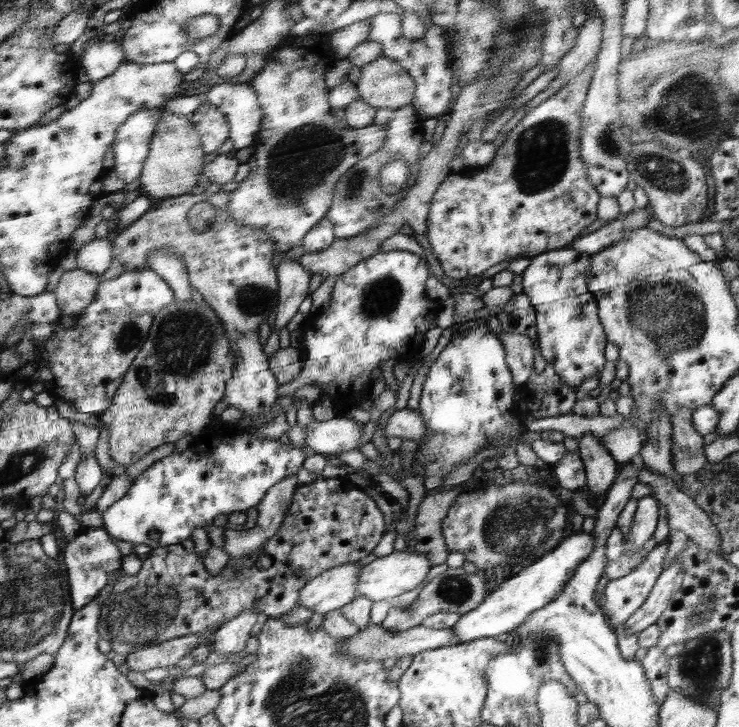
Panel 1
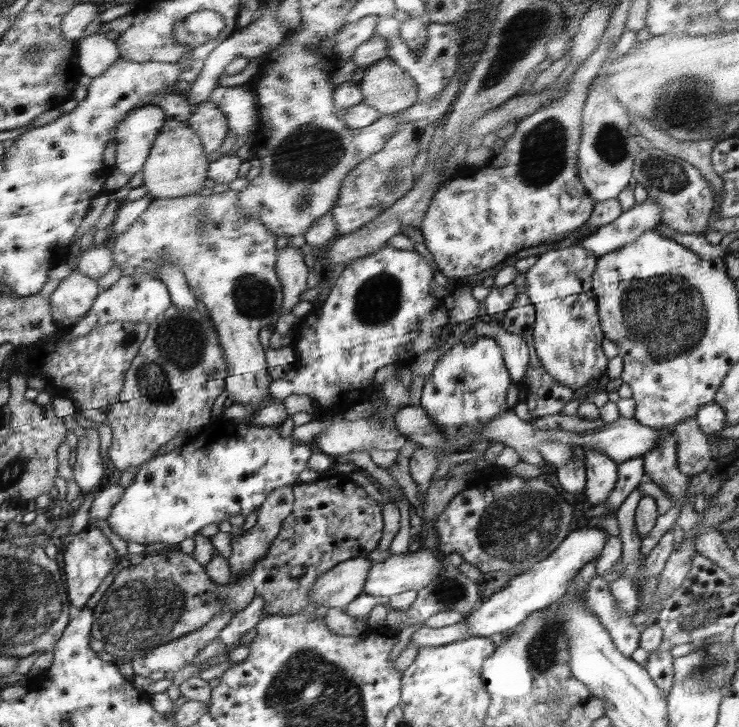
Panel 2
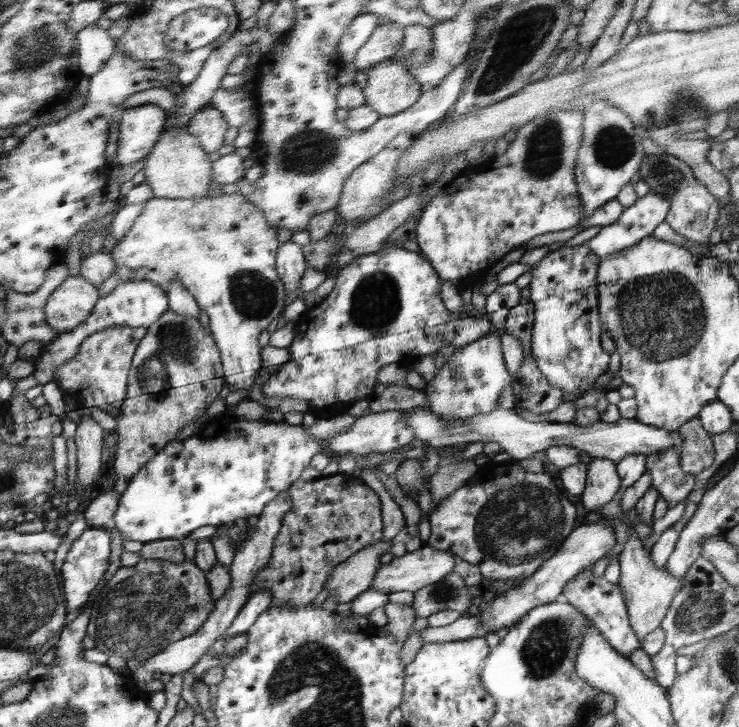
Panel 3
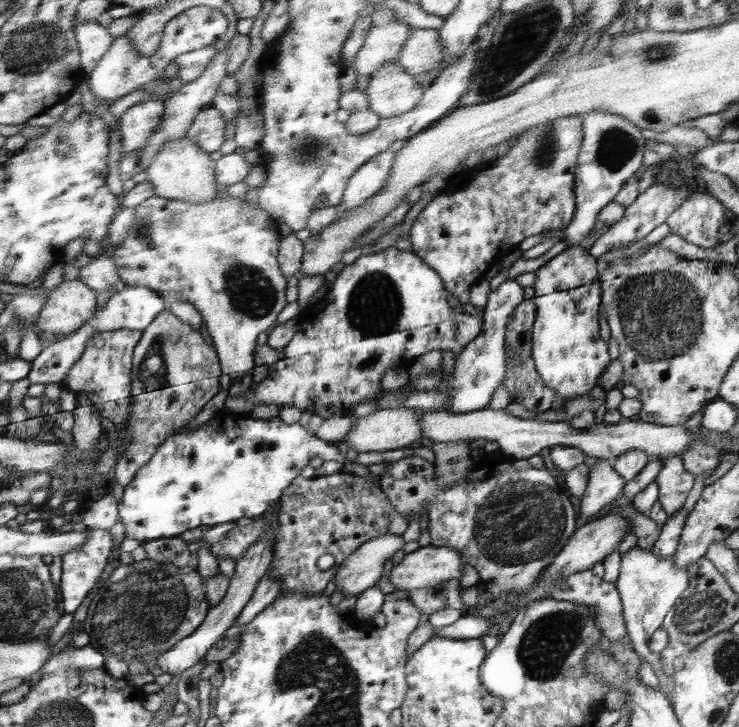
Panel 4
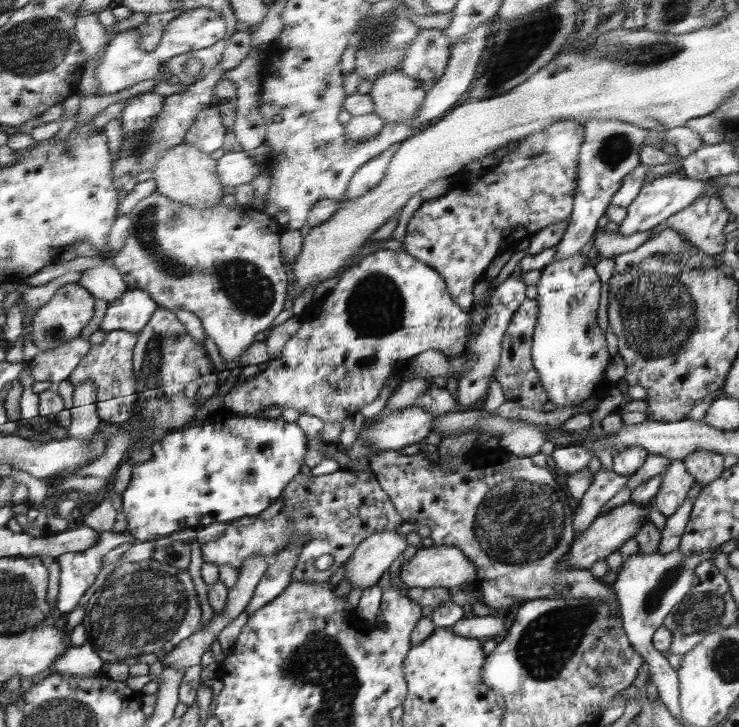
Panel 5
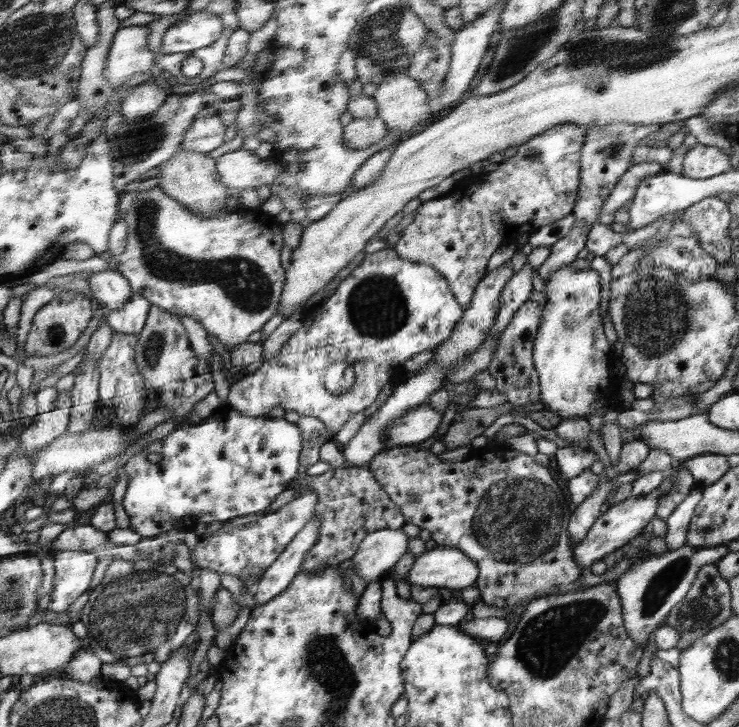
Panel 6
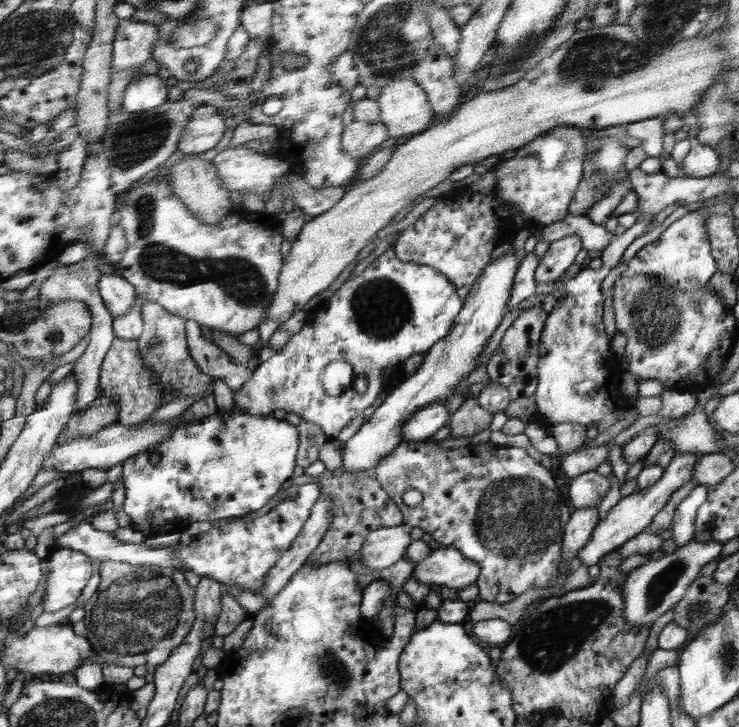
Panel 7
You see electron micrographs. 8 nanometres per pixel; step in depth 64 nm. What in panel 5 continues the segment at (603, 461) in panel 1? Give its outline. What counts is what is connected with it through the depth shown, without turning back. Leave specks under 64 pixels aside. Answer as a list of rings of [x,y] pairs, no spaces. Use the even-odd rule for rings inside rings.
[[[604,468],[594,474],[591,485],[576,508],[575,529],[584,533],[603,512],[602,506],[627,486],[628,479],[629,476],[616,474]]]

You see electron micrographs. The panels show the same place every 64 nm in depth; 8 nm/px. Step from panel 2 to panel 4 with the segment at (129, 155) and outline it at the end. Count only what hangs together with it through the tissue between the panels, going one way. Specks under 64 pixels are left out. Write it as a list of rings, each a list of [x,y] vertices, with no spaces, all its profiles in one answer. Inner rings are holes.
[[[148,97],[128,108],[118,118],[120,121],[118,128],[122,132],[122,157],[146,146],[147,140],[158,130],[164,111],[163,101]]]

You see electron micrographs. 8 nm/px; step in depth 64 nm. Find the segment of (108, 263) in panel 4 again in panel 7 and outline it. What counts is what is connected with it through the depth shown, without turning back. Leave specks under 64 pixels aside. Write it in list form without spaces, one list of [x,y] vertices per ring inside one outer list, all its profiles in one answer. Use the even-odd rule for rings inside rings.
[[[115,270],[108,274],[102,273],[102,277],[98,277],[96,286],[98,286],[98,294],[100,294],[104,306],[112,317],[126,315],[137,300],[138,294],[135,292],[134,286],[120,277]]]

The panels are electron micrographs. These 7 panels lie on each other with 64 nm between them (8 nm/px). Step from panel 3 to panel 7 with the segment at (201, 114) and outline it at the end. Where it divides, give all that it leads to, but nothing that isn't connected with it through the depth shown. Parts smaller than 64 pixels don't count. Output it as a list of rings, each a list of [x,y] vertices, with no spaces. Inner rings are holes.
[[[200,104],[193,110],[190,120],[182,129],[177,148],[188,155],[206,152],[218,144],[226,130],[224,118],[213,105]]]

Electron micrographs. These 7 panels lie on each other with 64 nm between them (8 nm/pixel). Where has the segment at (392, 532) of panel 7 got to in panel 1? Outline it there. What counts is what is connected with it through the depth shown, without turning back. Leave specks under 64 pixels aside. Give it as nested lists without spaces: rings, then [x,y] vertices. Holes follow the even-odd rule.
[[[346,563],[331,568],[307,582],[300,592],[299,606],[326,614],[351,603],[358,595],[359,572],[363,566]]]

